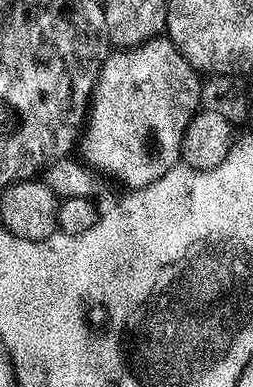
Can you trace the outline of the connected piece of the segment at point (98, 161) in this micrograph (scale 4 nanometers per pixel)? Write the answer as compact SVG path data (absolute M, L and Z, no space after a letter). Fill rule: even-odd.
M156 38L136 48L112 51L103 64L85 117L85 127L81 132L82 162L100 174L112 172L117 179L132 184L135 190L149 187L161 178L161 174L169 174L171 167L180 163L185 130L196 112L200 111L200 83L200 73L169 39Z

